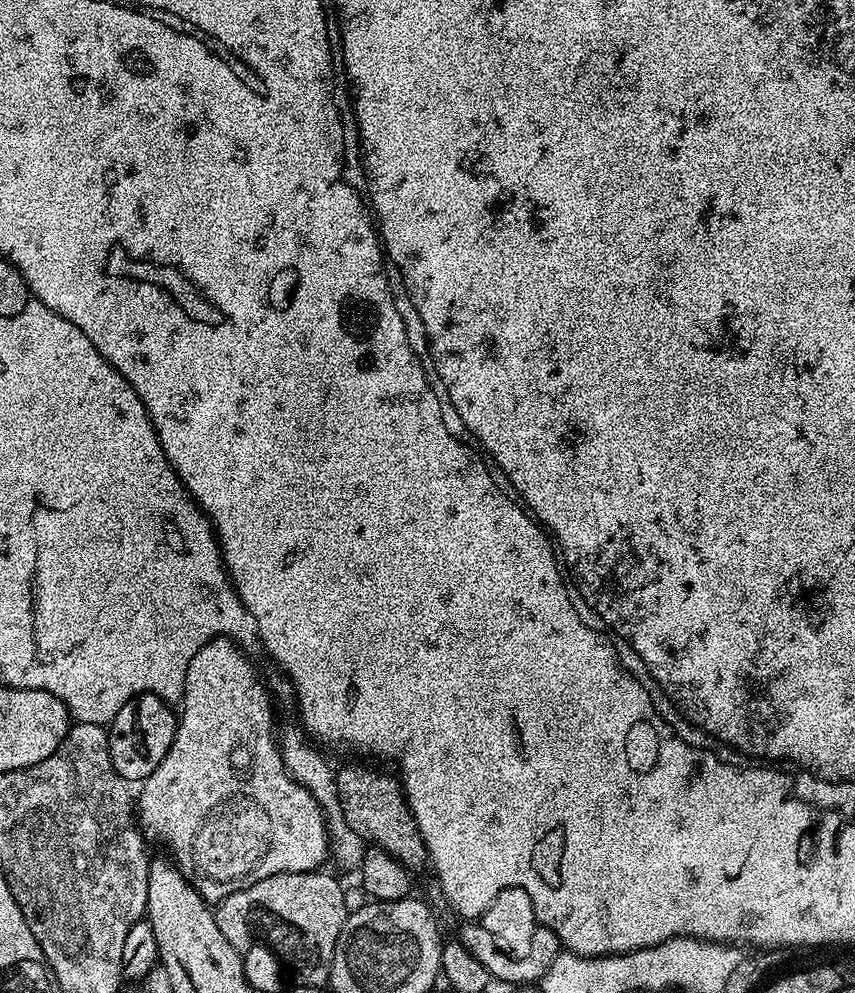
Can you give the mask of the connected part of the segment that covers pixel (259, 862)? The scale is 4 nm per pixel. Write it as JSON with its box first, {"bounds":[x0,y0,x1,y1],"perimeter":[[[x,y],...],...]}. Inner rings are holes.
{"bounds":[138,638,330,906],"perimeter":[[[228,638],[212,640],[204,644],[198,654],[194,654],[186,674],[182,703],[179,705],[181,708],[178,708],[178,727],[174,742],[170,742],[170,750],[166,750],[166,758],[162,758],[158,770],[154,770],[154,774],[142,781],[139,785],[140,792],[138,788],[138,827],[145,841],[157,840],[158,843],[165,844],[171,863],[175,864],[189,884],[196,888],[196,893],[212,906],[238,890],[254,886],[254,882],[262,882],[262,878],[287,872],[317,871],[323,865],[320,863],[330,856],[330,835],[324,812],[314,794],[310,794],[310,790],[300,785],[284,765],[277,733],[272,733],[272,696],[268,693],[267,686],[260,681],[260,676],[256,673],[255,666],[248,661],[248,656],[249,653],[245,649]]]}

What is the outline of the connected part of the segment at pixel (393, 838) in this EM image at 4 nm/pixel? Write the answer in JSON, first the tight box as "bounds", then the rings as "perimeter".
{"bounds":[335,763,430,874],"perimeter":[[[371,763],[344,764],[335,769],[338,798],[345,815],[346,824],[350,826],[365,845],[386,850],[388,854],[406,870],[419,874],[423,868],[429,867],[430,861],[426,842],[422,842],[422,834],[418,830],[418,822],[414,822],[414,814],[404,796],[404,786],[395,775],[383,772],[380,768],[371,768]]]}

